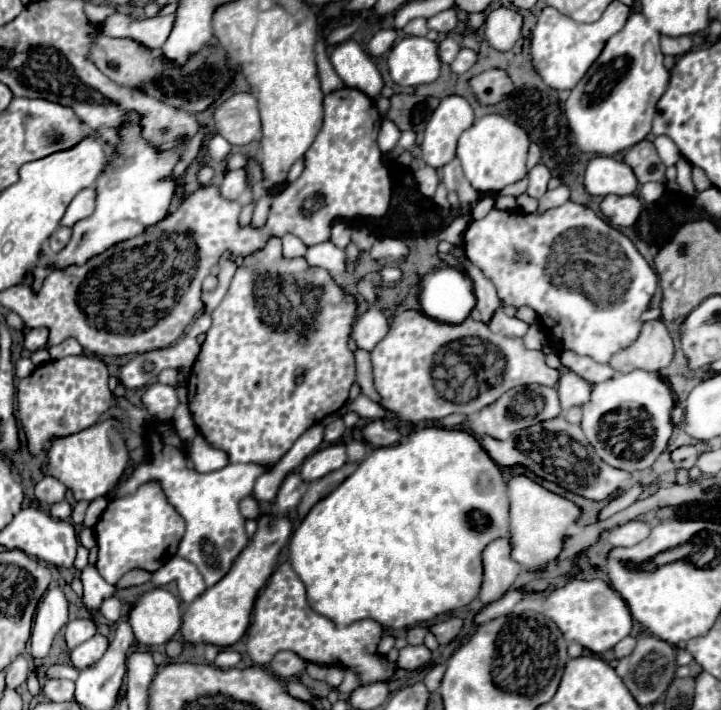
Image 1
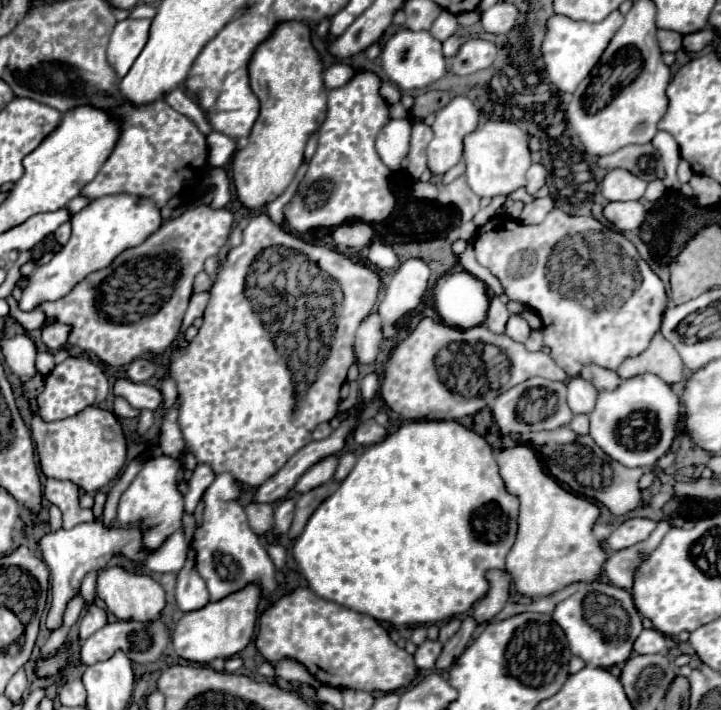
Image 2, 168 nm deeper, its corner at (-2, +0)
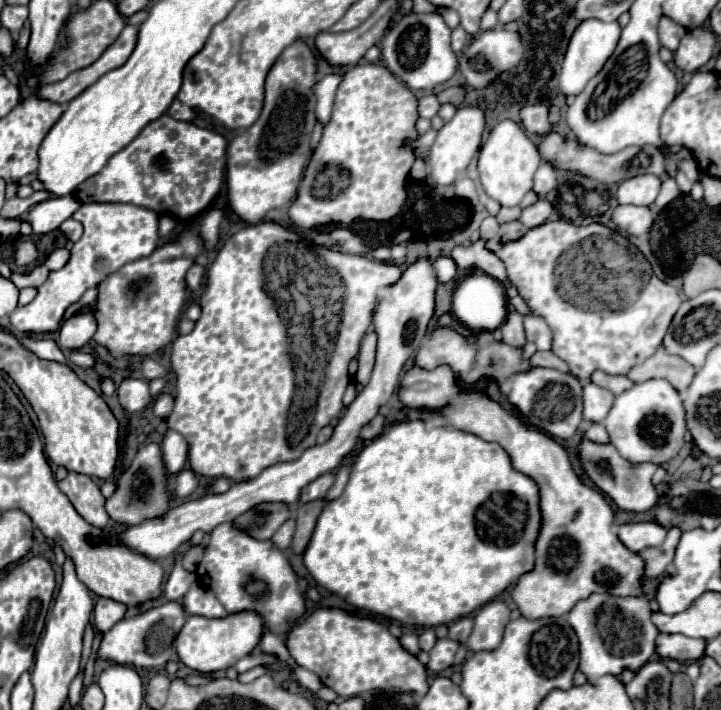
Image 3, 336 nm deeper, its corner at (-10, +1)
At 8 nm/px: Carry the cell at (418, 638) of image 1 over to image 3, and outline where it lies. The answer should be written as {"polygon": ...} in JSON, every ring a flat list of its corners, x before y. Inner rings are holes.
{"polygon":[[425,628,423,632,421,632,421,636,419,636,419,644,421,644,421,650,425,650,425,652,429,652,431,648,433,648,433,644,435,644,435,630,433,628]]}

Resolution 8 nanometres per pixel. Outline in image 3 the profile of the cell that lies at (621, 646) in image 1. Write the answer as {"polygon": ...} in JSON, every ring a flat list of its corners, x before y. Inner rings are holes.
{"polygon":[[657,634,655,642,655,652,659,658,667,660,677,660,677,662,687,662,687,660,697,660,705,652,705,640,695,640,683,634]]}

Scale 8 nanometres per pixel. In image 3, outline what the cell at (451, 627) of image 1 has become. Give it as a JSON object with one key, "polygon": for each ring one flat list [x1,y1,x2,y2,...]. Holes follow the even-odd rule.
{"polygon":[[467,616,467,618,459,618,455,622,449,624,449,638,455,640,455,642,467,642,469,634,471,634,471,628,473,628,473,618]]}

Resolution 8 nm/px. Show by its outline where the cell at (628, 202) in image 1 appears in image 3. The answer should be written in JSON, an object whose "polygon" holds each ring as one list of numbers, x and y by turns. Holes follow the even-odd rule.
{"polygon":[[617,206,613,210,613,222,629,232,631,236,643,236,649,232,651,224,655,220,655,214,651,212,649,206]]}

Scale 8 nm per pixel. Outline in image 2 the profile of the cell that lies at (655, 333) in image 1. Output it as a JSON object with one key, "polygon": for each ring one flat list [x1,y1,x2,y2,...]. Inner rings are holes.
{"polygon":[[657,333,651,345,641,355,623,361,617,373,621,379,629,379,641,373,653,373,665,383,673,385,683,381,683,361,679,353,675,353,675,347,661,333]]}

